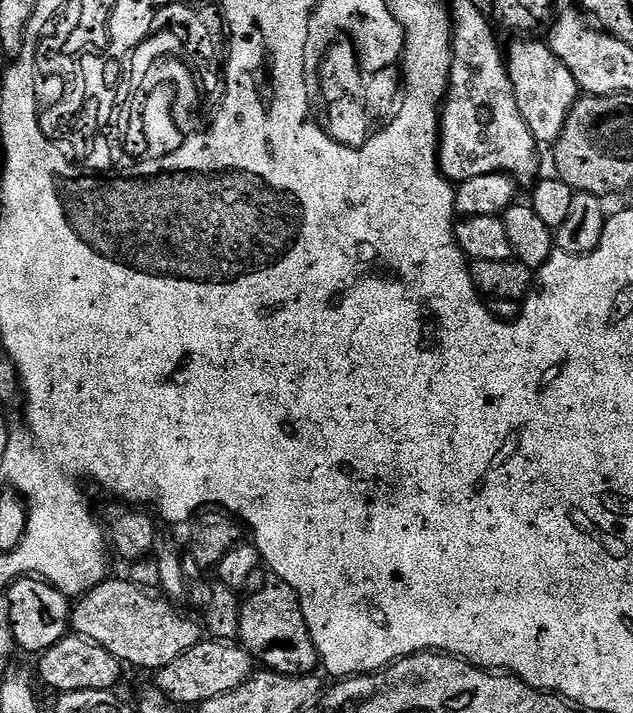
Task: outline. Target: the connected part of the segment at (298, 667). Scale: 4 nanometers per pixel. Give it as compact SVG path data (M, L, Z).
M271 582L256 588L247 597L243 597L240 605L240 635L239 643L250 653L257 665L267 671L277 672L280 676L306 676L315 673L321 667L322 661L314 642L310 638L310 630L306 618L300 609L300 597L288 584Z

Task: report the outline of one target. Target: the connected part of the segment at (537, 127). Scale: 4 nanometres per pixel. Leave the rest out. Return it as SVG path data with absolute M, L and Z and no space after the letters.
M516 38L512 45L506 48L506 63L508 76L512 79L514 98L518 102L518 110L531 130L537 145L555 145L560 129L569 110L576 105L581 95L580 87L574 82L574 74L566 70L566 66L552 53L547 43L532 38Z

